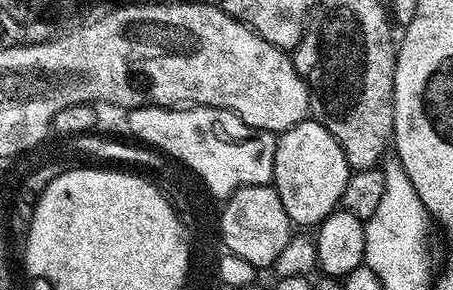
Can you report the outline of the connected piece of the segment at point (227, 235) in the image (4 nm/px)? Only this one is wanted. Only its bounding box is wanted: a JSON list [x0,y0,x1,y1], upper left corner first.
[220,187,294,269]

